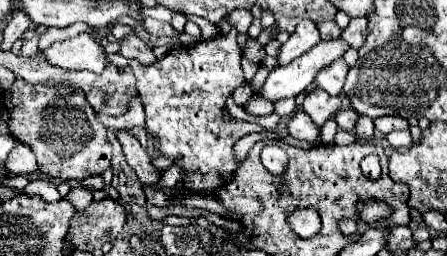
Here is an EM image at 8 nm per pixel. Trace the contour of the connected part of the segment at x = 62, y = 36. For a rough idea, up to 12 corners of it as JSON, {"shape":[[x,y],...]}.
{"shape":[[78,22],[66,28],[48,28],[39,36],[39,49],[87,33],[101,42],[96,29]]}

